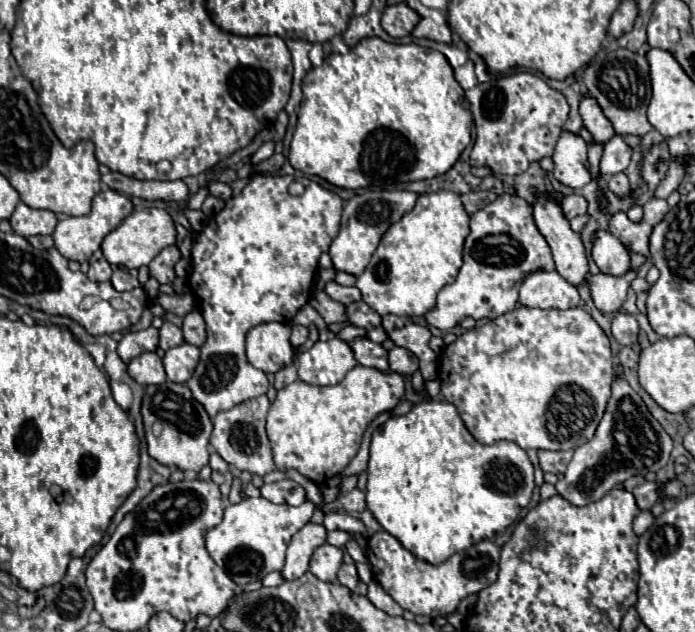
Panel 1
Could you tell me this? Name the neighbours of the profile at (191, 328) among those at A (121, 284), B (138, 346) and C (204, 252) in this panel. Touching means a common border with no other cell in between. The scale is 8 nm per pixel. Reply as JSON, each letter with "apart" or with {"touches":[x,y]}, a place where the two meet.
{"A":"apart","B":"apart","C":{"touches":[204,326]}}

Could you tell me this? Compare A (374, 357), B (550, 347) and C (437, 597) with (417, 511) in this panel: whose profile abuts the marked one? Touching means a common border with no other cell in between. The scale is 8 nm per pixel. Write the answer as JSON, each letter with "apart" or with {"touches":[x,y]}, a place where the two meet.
{"A":"apart","B":{"touches":[473,435]},"C":{"touches":[425,559]}}

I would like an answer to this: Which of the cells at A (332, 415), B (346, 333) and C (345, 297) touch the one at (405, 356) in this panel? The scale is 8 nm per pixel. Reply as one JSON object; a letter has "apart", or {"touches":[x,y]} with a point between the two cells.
{"A":{"touches":[396,373]},"B":"apart","C":"apart"}

